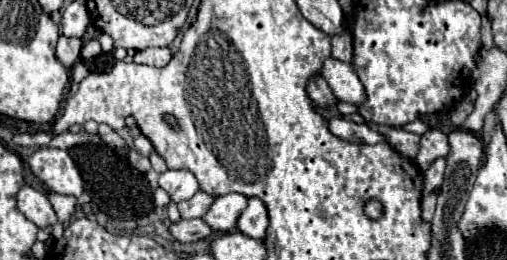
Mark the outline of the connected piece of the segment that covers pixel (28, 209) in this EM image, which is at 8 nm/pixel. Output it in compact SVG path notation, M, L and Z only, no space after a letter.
M23 186L17 194L17 206L37 228L47 228L57 222L55 210L49 198L43 192L33 190L31 186Z

